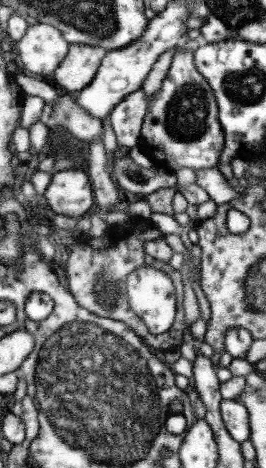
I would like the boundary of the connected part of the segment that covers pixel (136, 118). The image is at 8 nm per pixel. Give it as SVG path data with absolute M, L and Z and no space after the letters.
M144 89L130 93L122 103L116 105L110 115L112 129L118 137L120 149L132 149L142 145L142 129L148 117L148 95Z

